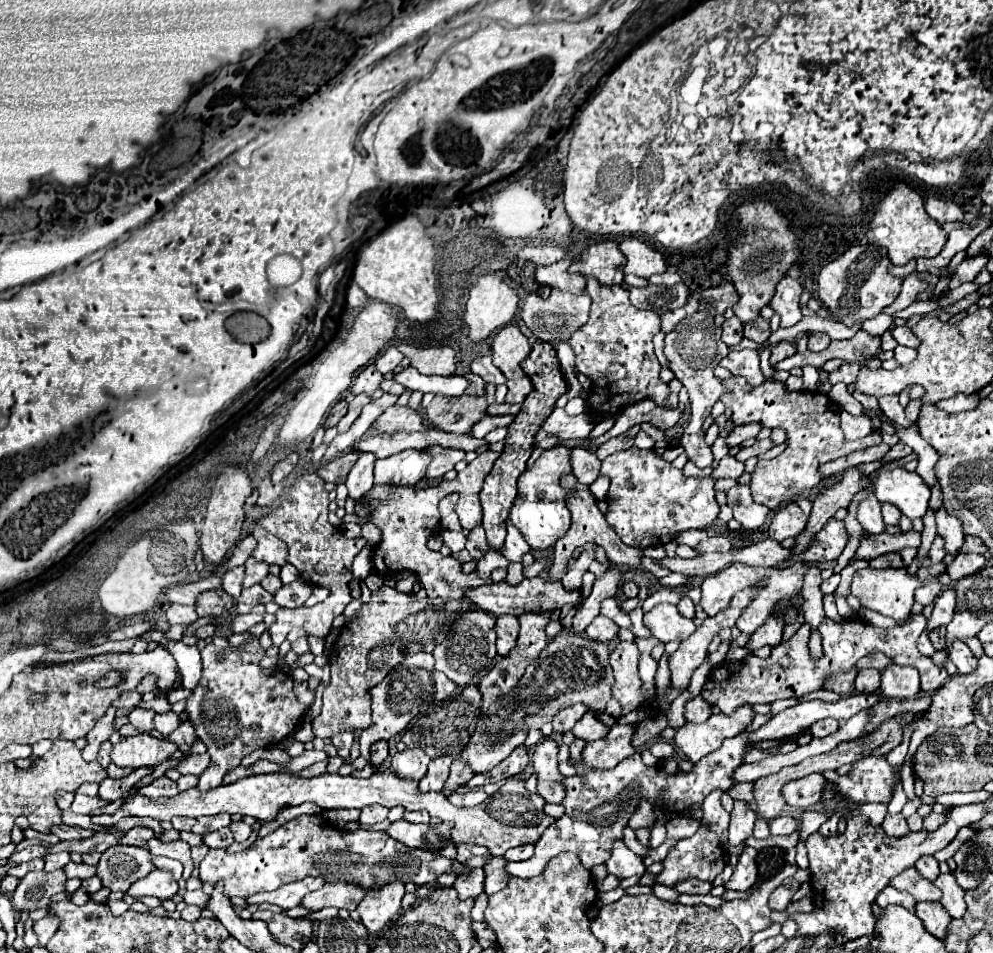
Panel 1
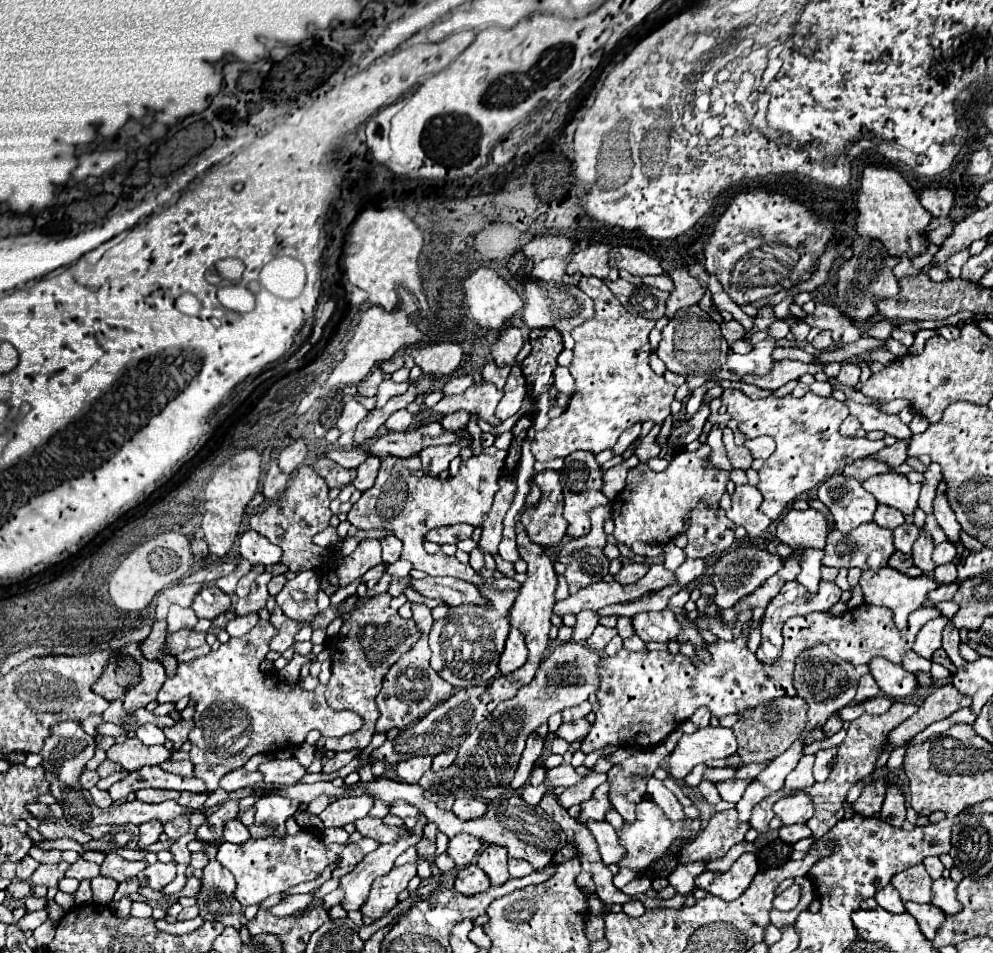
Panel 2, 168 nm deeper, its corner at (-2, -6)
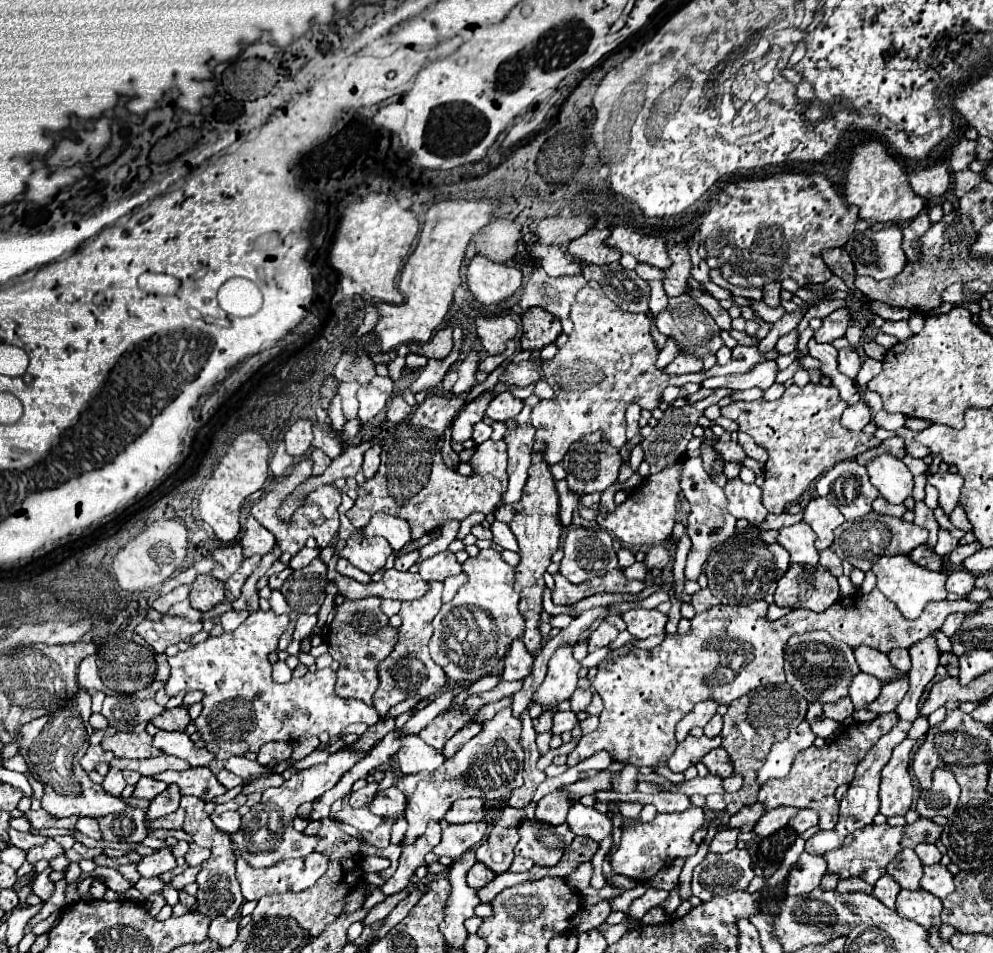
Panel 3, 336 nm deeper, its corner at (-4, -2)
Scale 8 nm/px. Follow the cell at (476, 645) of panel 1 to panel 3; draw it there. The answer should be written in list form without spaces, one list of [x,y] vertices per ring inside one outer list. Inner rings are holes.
[[[482,549],[478,557],[468,557],[462,569],[468,573],[468,583],[434,617],[430,655],[450,681],[474,683],[484,675],[500,671],[510,641],[522,637],[524,621],[518,611],[518,593],[514,591],[514,567],[504,563],[500,553]]]

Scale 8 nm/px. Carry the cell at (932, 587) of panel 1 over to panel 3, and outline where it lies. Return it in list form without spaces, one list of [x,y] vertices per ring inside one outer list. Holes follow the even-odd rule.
[[[956,569],[948,575],[948,581],[946,581],[946,591],[948,593],[954,593],[958,597],[964,597],[968,591],[974,589],[974,575],[972,573],[966,573],[962,569]]]

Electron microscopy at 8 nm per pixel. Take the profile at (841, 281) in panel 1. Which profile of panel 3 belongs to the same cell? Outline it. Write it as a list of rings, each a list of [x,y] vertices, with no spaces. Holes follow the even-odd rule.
[[[890,227],[884,231],[858,229],[850,235],[844,249],[850,253],[856,275],[868,275],[876,281],[892,279],[906,265],[902,251],[902,231]]]

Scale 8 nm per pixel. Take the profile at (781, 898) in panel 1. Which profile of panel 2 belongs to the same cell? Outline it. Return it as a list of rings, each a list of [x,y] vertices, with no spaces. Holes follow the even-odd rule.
[[[794,883],[794,885],[790,885],[782,895],[778,895],[778,897],[774,899],[774,907],[776,907],[778,911],[792,911],[792,909],[798,905],[800,895],[802,895],[802,887]]]

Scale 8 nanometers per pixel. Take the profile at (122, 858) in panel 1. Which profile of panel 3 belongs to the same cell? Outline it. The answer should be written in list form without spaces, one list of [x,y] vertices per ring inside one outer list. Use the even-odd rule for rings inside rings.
[[[100,855],[94,859],[96,865],[102,865],[102,867],[120,867],[120,865],[128,865],[130,859],[128,857],[106,857],[106,855]]]

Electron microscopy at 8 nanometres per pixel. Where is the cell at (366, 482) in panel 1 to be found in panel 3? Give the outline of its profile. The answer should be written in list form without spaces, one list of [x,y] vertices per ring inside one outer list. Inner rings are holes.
[[[374,445],[370,447],[366,453],[364,453],[364,463],[362,463],[362,473],[366,479],[374,477],[374,473],[378,471],[378,465],[380,465],[380,447]]]

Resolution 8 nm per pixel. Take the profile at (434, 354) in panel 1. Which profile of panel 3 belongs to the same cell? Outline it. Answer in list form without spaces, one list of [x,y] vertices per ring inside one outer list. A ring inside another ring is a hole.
[[[446,327],[446,329],[436,331],[434,337],[428,343],[410,345],[410,351],[418,353],[418,355],[424,355],[424,357],[432,357],[432,359],[444,359],[444,357],[450,355],[452,347],[454,347],[452,327]]]

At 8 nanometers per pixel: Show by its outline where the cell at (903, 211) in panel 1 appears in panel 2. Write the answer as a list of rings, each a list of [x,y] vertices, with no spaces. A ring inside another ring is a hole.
[[[866,165],[862,171],[862,183],[860,183],[856,209],[858,209],[858,217],[856,217],[858,235],[882,241],[888,253],[894,257],[900,257],[900,255],[914,257],[918,253],[924,253],[928,245],[926,227],[932,215],[920,205],[916,193],[898,171],[888,169],[888,167]]]

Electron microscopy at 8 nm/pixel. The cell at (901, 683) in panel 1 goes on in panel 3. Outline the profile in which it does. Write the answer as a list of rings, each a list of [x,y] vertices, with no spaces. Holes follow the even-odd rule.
[[[862,645],[862,647],[854,649],[854,655],[860,665],[860,671],[878,677],[882,683],[888,683],[888,681],[894,681],[900,677],[900,671],[890,663],[888,655],[878,649],[870,649],[870,647]]]

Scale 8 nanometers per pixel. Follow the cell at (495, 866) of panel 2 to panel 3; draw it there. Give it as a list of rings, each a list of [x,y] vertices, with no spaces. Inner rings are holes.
[[[532,801],[524,809],[512,809],[512,807],[502,807],[500,813],[492,815],[494,827],[488,835],[488,839],[476,849],[476,859],[484,863],[490,871],[496,875],[508,871],[512,859],[514,859],[514,845],[518,843],[518,833],[514,825],[522,821],[522,817],[534,817],[536,803]]]

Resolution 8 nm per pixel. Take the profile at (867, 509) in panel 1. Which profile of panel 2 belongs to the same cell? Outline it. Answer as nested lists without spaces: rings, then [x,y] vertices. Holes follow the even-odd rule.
[[[832,475],[818,485],[818,499],[830,509],[836,529],[848,535],[858,525],[872,521],[878,501],[854,477]]]

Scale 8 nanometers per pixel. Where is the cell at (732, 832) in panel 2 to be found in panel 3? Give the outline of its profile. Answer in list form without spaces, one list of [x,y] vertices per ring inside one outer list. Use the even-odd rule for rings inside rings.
[[[758,803],[746,805],[746,807],[740,809],[736,815],[730,815],[726,827],[730,827],[730,829],[740,829],[740,833],[742,833],[742,831],[752,831],[754,825],[758,823],[758,819],[762,817],[762,813],[764,813],[762,805],[758,805]]]

